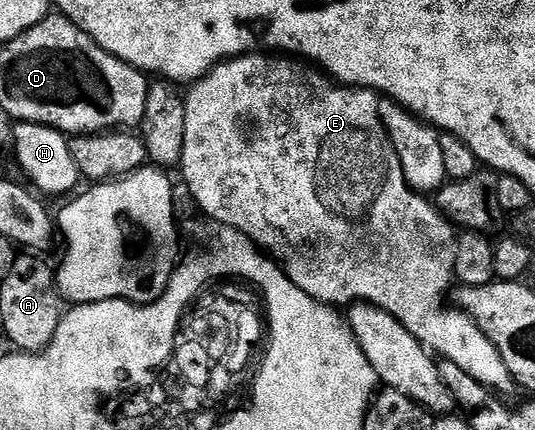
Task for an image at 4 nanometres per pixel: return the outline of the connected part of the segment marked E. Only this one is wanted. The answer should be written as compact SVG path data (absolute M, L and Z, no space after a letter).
M261 50L250 52L248 56L235 56L222 60L220 64L214 66L212 72L208 72L204 78L196 81L188 91L189 90L190 92L187 92L187 95L184 97L185 109L187 110L187 138L183 142L183 158L179 165L179 173L181 172L182 178L185 179L185 184L189 187L189 192L193 195L194 202L210 216L208 218L210 221L219 224L226 224L227 226L231 226L235 230L242 232L245 237L248 240L253 241L253 243L256 244L270 260L273 260L284 270L285 276L291 278L291 282L295 282L295 286L299 286L299 290L303 290L303 294L315 298L321 304L328 304L330 306L342 306L341 304L345 304L344 306L352 306L358 302L373 304L377 308L382 308L387 314L391 314L401 325L404 326L405 329L407 329L407 331L410 332L412 336L415 337L415 339L421 341L426 348L436 353L441 360L455 362L455 366L459 366L459 370L463 370L463 374L475 378L480 384L484 384L486 388L490 388L492 392L506 394L505 392L518 391L519 385L517 381L513 379L511 370L507 370L507 362L503 362L499 350L485 337L483 330L479 330L477 323L475 323L466 312L460 310L452 310L453 312L449 312L448 306L445 305L445 295L448 294L449 287L454 287L455 284L453 271L455 270L455 250L457 249L458 233L455 231L454 225L449 223L448 218L439 211L436 203L434 203L432 199L426 198L422 193L416 192L407 182L407 178L403 174L403 162L399 162L399 154L395 150L395 146L391 142L391 138L387 134L387 130L381 121L378 93L371 91L370 88L351 88L348 86L342 86L330 79L324 71L318 70L316 67L310 66L308 63L302 62L300 59L294 58L292 55L266 54Z

